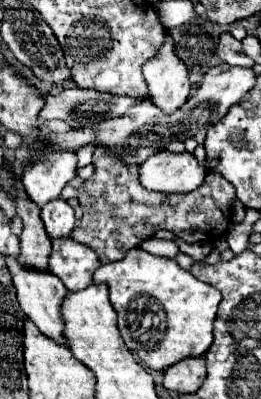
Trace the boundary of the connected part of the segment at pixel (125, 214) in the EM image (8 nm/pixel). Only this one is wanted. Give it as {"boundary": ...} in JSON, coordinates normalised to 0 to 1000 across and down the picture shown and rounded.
{"boundary":[[[368,366],[360,441],[299,476],[299,501],[322,526],[314,556],[284,571],[276,596],[345,617],[383,657],[429,657],[467,647],[498,622],[521,622],[544,602],[582,596],[605,571],[667,581],[705,607],[820,612],[858,596],[889,561],[889,511],[904,501],[897,466],[835,431],[797,431],[766,471],[713,486],[582,481],[536,461],[536,416],[475,411],[414,366]]]}

